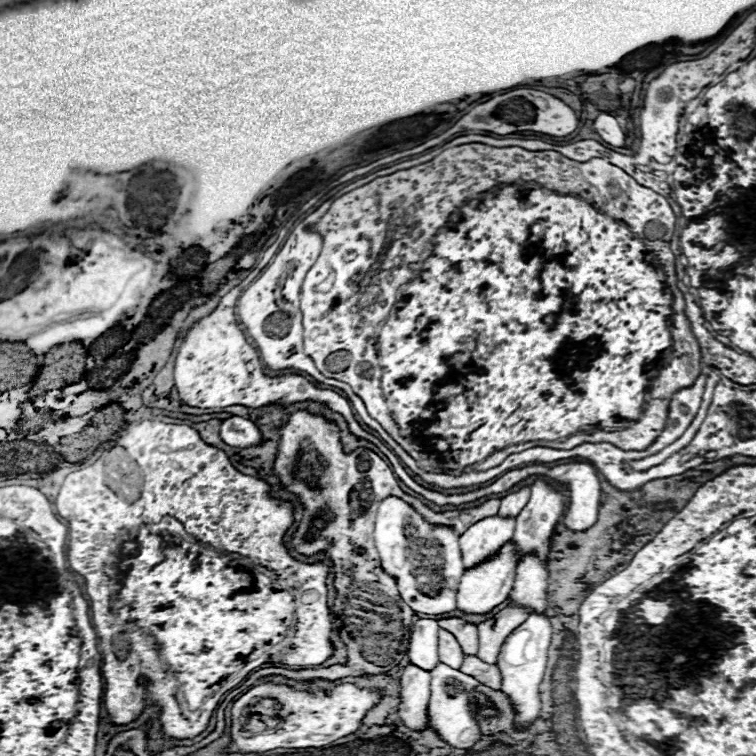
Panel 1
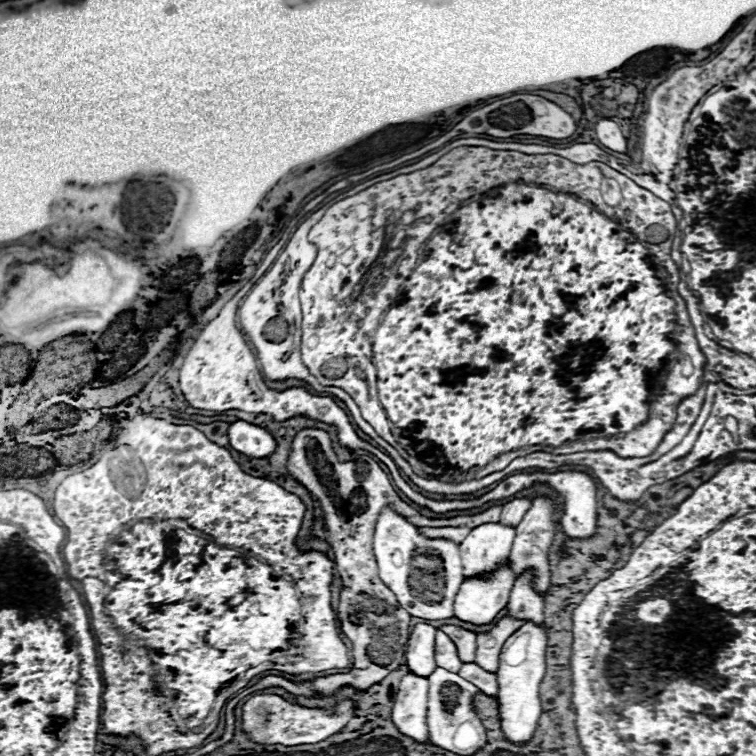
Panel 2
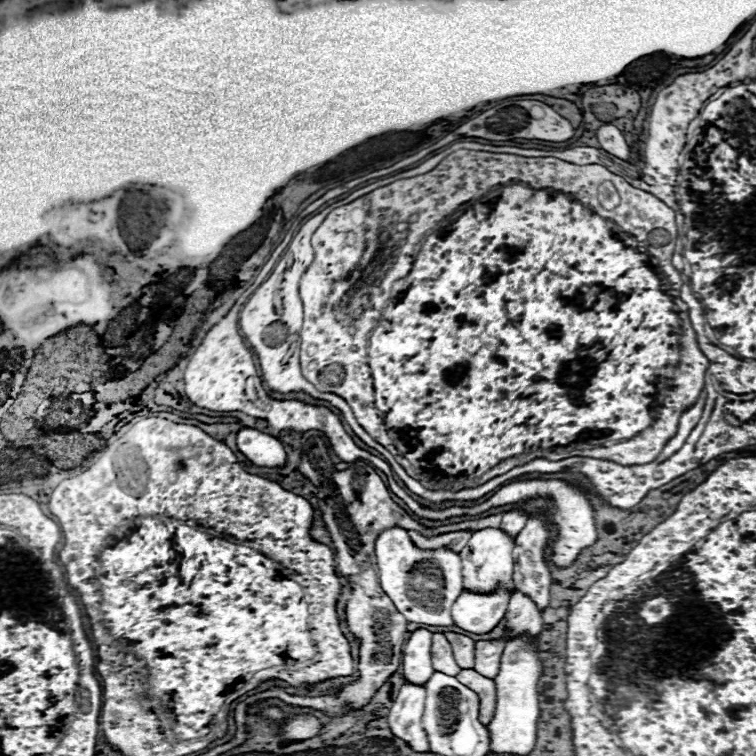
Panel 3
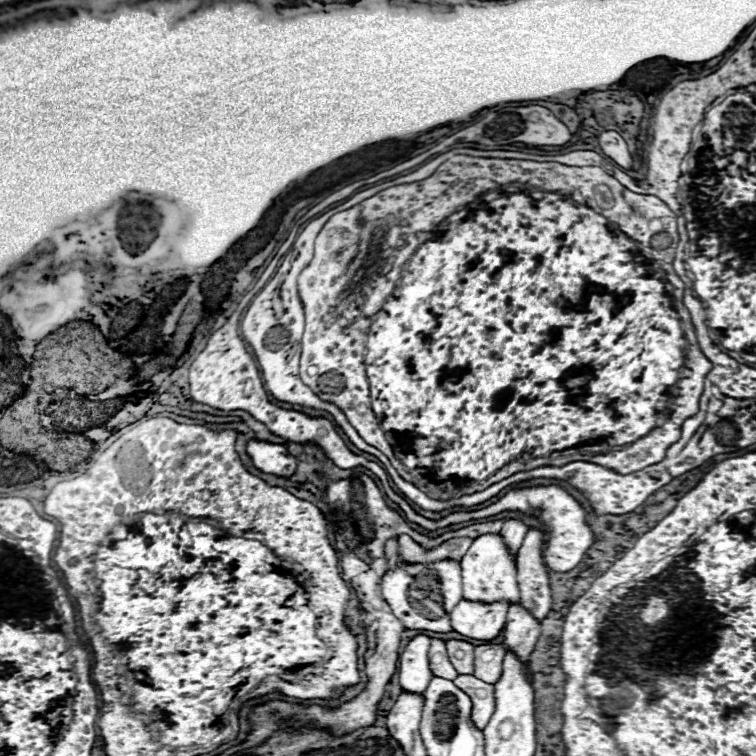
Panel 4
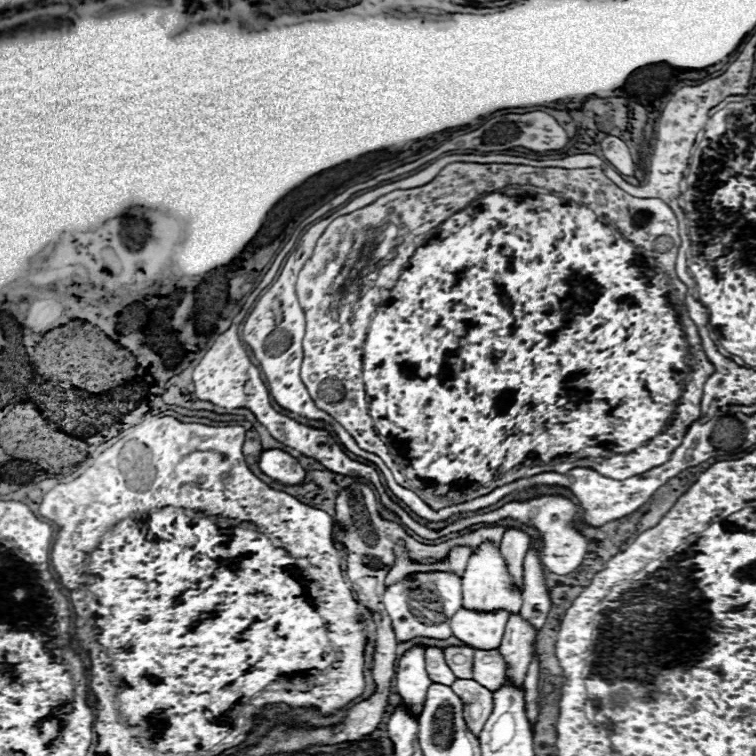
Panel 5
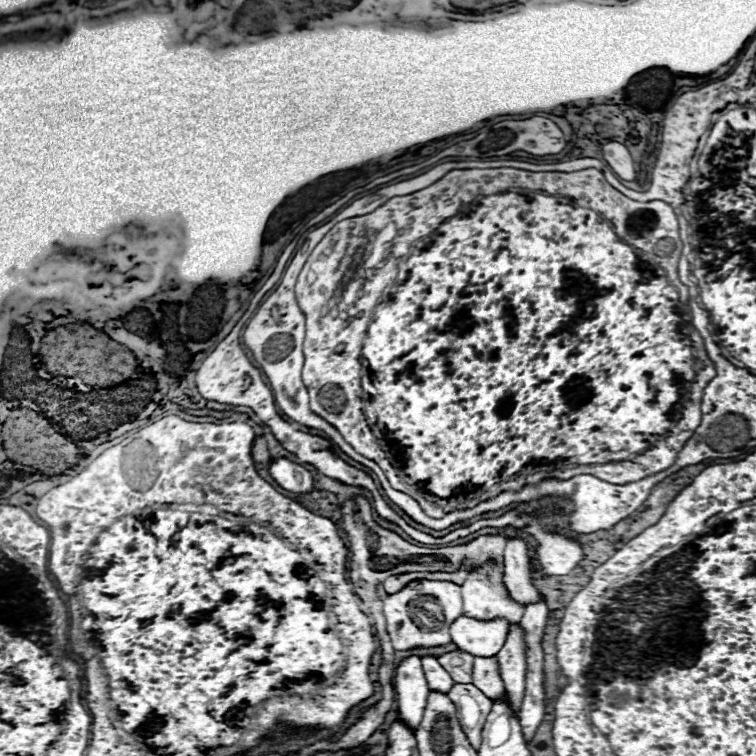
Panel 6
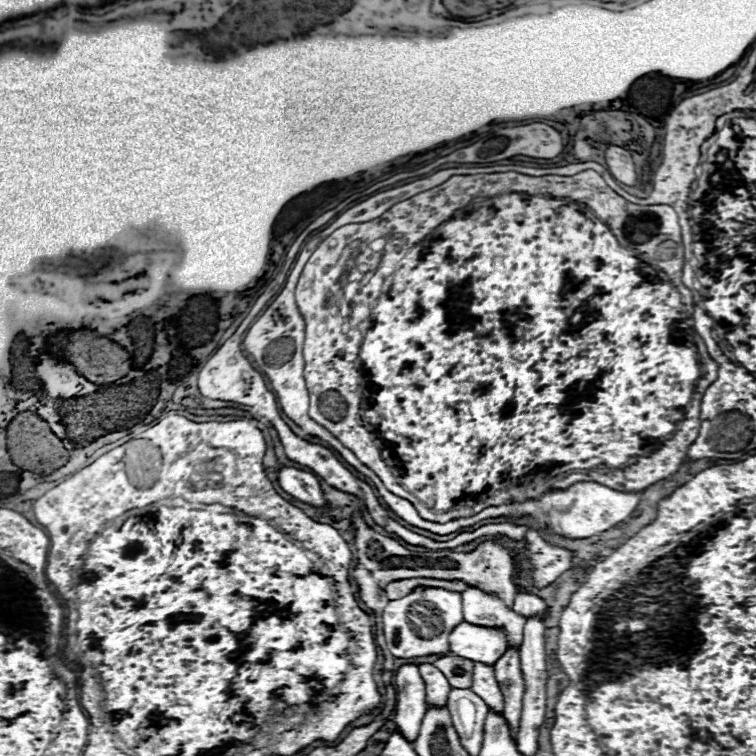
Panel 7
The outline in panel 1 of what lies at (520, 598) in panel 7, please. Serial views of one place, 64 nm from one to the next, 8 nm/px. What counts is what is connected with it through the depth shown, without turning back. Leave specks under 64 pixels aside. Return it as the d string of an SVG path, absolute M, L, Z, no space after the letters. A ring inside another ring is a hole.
M522 486L518 490L508 492L504 498L500 498L500 514L502 516L516 516L522 510L522 506L526 506L528 498L530 498L528 486Z

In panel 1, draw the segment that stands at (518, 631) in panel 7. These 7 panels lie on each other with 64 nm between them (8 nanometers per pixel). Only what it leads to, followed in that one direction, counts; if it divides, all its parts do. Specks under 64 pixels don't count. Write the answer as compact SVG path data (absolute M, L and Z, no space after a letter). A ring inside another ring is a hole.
M500 514L482 518L480 522L472 524L460 536L462 572L494 554L506 540L510 540L514 534L514 524L514 518L502 518Z

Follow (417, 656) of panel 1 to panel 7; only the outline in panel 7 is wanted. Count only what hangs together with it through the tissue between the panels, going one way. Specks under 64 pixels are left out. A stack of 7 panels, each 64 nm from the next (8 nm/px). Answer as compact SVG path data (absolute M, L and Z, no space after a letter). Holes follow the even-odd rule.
M404 664L398 668L394 678L396 688L396 726L414 742L426 712L426 688L416 664Z

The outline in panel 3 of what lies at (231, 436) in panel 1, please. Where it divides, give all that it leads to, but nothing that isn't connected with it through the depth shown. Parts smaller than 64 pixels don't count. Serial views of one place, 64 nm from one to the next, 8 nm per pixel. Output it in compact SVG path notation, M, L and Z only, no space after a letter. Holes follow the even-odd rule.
M242 426L236 432L238 450L258 466L278 466L284 464L284 446L270 434L264 434L256 428Z

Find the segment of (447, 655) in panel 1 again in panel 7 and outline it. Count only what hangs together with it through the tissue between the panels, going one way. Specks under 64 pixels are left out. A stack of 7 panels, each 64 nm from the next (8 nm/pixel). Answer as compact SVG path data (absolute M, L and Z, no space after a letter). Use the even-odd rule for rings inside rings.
M420 664L420 674L426 684L426 702L428 704L446 704L450 684L444 674L434 664Z

